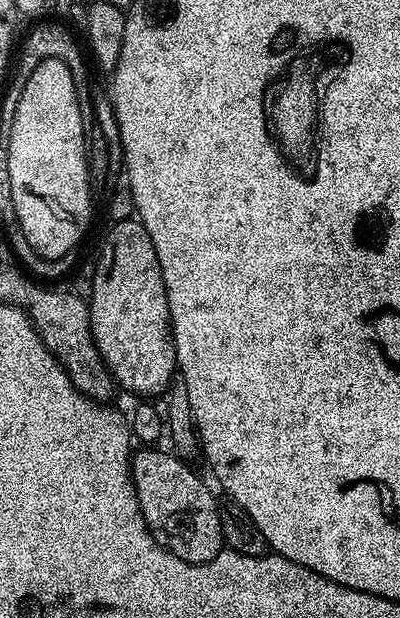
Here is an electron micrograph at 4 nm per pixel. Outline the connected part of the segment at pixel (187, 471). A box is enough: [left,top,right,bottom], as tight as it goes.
[131,448,220,560]

